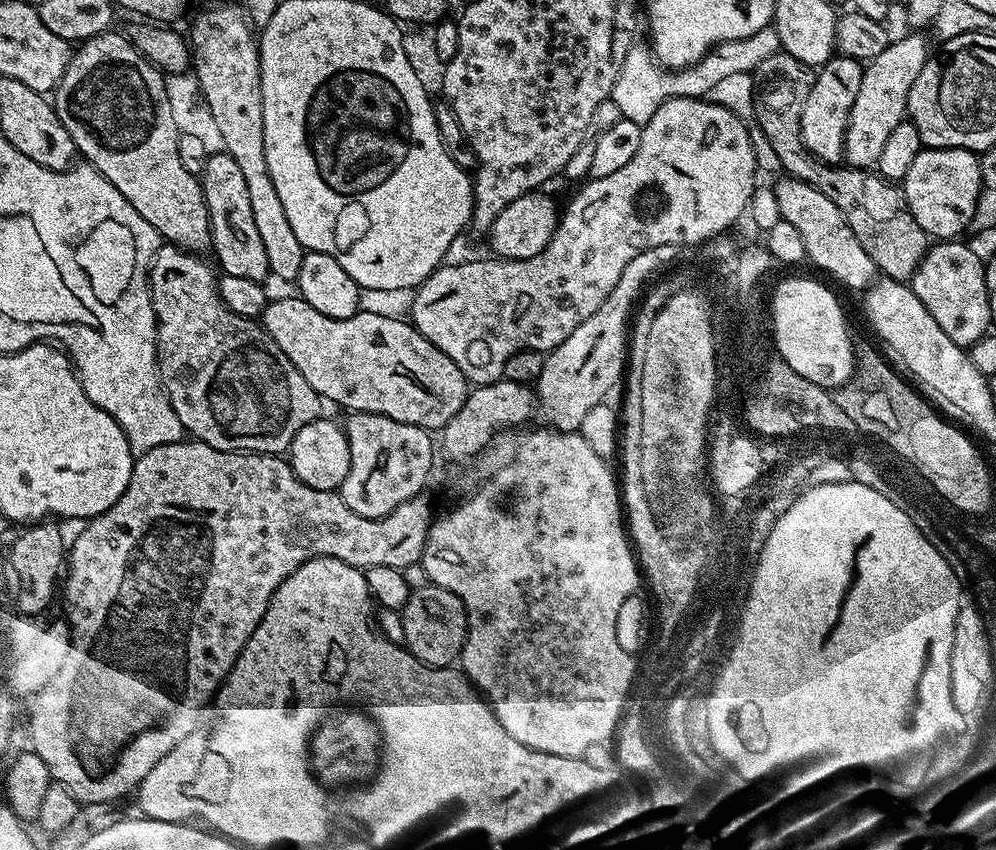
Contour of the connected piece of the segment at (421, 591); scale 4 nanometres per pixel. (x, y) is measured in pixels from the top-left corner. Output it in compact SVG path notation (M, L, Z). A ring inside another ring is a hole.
M427 582L409 591L408 600L399 609L400 632L404 635L403 647L415 660L430 668L447 668L460 659L460 651L466 642L468 619L462 606L462 598L442 586Z

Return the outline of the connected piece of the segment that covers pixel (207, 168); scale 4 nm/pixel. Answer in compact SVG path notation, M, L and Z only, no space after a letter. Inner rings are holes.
M213 151L204 166L202 183L212 231L210 252L211 255L216 255L215 263L218 268L220 263L219 271L225 276L235 274L237 278L267 281L270 273L266 262L266 249L262 247L262 238L254 222L254 213L250 210L250 198L238 162L234 162L234 158L230 158L226 151Z

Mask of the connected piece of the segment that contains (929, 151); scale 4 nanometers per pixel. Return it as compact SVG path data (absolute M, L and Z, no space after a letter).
M924 148L918 158L914 158L910 171L906 173L902 191L910 214L914 214L914 222L918 222L918 226L922 226L929 237L937 241L959 237L960 231L971 225L974 206L980 193L980 162L977 153L968 152L965 148Z

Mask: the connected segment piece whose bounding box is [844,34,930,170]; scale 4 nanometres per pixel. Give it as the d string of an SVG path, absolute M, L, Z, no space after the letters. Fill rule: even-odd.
M908 35L912 36L889 42L886 50L882 50L882 54L878 54L878 58L874 58L864 69L862 86L858 86L858 98L854 98L844 135L847 167L871 169L878 162L878 154L882 154L890 130L906 119L910 86L914 86L918 74L922 74L922 66L930 55L927 42L920 37L923 35Z

